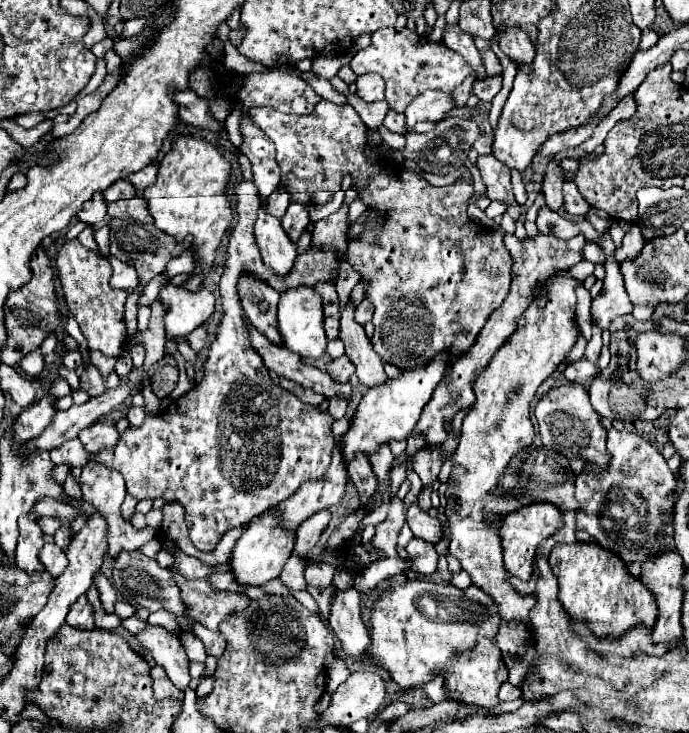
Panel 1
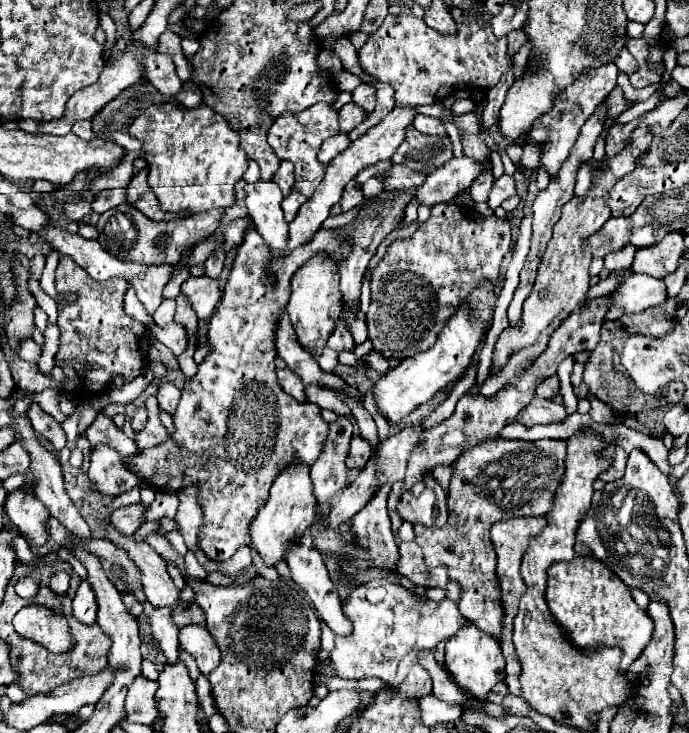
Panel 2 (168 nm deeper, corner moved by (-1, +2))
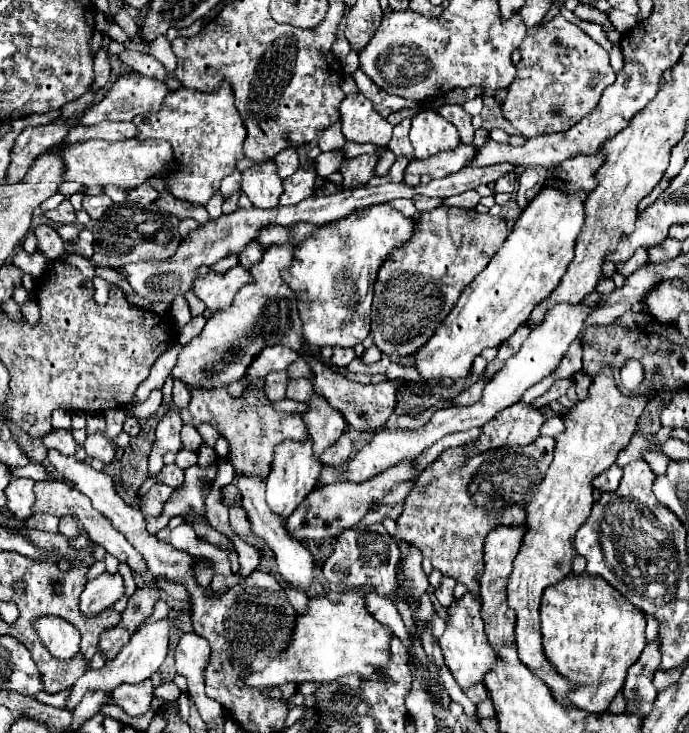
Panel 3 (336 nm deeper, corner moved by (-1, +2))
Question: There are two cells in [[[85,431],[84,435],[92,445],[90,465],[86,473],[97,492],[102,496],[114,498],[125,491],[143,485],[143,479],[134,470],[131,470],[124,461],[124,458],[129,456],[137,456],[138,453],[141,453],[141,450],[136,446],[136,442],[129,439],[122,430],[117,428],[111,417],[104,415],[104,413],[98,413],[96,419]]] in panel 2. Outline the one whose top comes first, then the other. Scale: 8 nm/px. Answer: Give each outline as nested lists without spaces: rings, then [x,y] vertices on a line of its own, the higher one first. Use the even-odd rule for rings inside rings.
[[[98,413],[93,423],[85,430],[84,435],[92,448],[96,445],[109,445],[111,449],[117,450],[122,458],[137,456],[141,453],[136,442],[126,436],[118,429],[113,420],[104,413]]]
[[[96,445],[90,452],[87,476],[102,496],[115,497],[142,486],[143,479],[125,464],[124,458],[109,445]]]

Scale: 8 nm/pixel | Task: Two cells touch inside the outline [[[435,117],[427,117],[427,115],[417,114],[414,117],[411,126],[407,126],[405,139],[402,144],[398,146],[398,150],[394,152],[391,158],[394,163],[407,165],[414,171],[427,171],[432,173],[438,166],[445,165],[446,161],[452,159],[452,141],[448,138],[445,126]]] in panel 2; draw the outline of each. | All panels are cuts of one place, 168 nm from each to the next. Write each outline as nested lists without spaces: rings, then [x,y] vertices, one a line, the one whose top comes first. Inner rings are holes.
[[[417,114],[414,117],[411,127],[414,127],[417,131],[421,131],[422,134],[430,133],[431,136],[448,138],[445,126],[440,121],[441,119],[435,119],[435,117],[427,117],[427,115]]]
[[[407,126],[405,139],[391,158],[394,163],[407,165],[414,171],[432,173],[438,166],[452,159],[452,141],[449,138],[422,134],[414,127]]]

